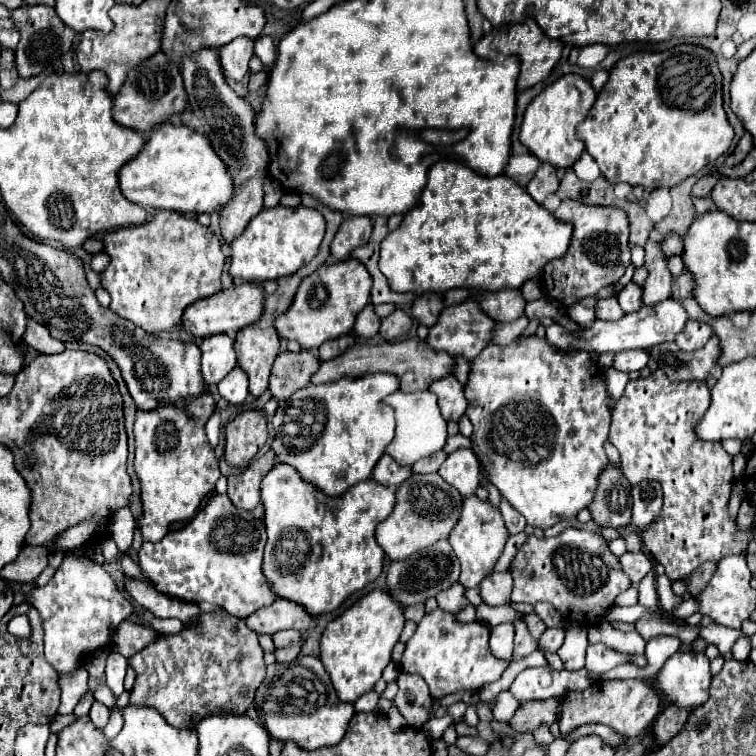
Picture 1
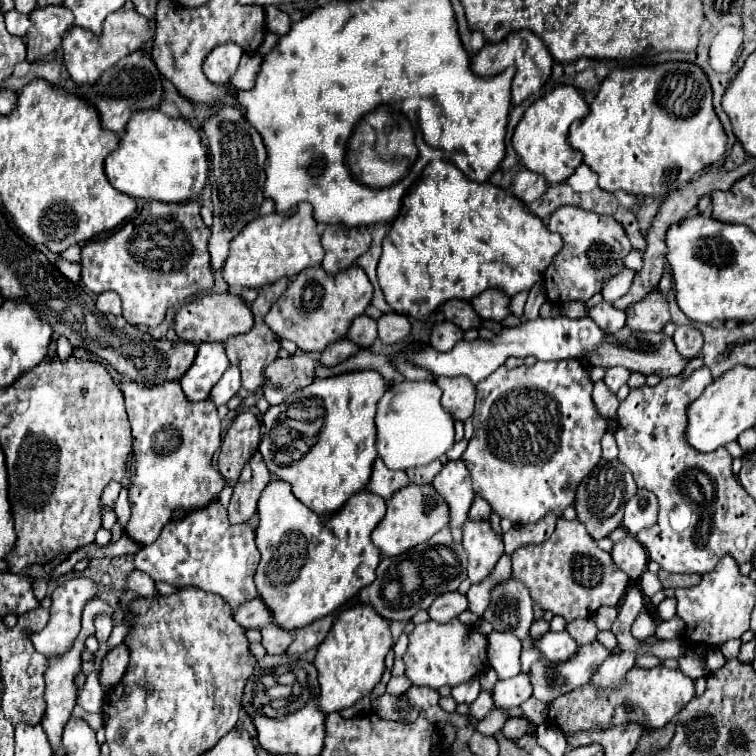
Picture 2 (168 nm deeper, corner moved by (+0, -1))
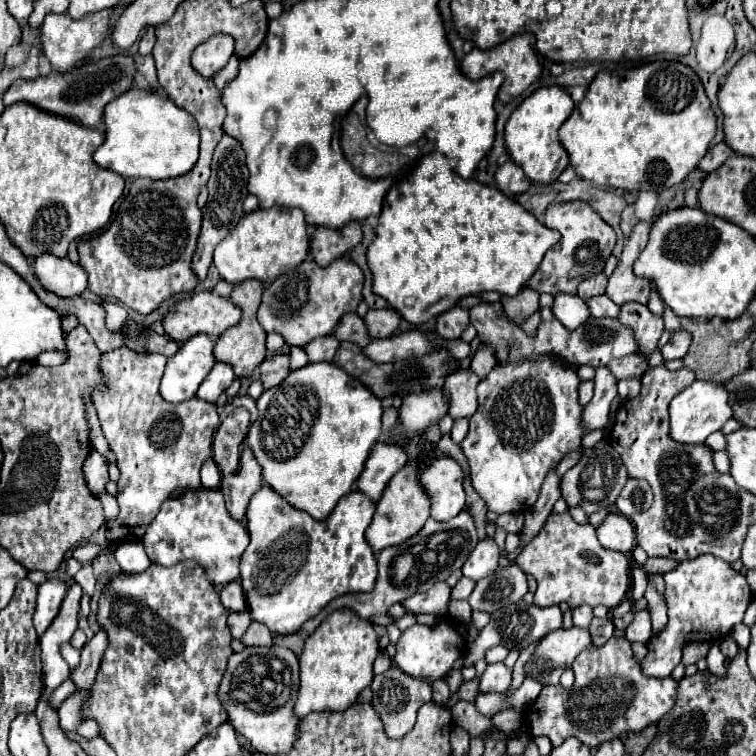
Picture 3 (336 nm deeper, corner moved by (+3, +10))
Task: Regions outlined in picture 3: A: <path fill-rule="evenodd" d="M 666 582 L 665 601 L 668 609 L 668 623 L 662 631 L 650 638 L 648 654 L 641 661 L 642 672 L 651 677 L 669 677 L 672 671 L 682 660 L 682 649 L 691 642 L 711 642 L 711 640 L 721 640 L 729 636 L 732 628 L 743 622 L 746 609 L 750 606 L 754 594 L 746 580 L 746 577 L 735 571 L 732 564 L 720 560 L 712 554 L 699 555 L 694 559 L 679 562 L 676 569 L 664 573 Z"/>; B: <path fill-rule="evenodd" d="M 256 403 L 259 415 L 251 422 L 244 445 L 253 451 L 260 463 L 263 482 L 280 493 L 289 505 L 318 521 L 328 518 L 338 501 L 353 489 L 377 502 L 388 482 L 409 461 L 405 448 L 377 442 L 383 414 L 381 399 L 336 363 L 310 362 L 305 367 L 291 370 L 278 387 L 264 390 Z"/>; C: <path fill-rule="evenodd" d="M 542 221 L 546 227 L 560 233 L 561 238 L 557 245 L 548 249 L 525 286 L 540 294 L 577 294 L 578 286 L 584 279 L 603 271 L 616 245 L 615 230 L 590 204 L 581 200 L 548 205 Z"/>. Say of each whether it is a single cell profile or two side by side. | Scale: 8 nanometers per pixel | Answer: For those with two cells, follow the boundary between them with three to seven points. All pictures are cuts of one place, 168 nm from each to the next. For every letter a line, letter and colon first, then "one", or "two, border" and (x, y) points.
A: one
B: two, border (377, 442), (370, 449), (363, 469), (356, 479), (354, 484), (356, 488)
C: one

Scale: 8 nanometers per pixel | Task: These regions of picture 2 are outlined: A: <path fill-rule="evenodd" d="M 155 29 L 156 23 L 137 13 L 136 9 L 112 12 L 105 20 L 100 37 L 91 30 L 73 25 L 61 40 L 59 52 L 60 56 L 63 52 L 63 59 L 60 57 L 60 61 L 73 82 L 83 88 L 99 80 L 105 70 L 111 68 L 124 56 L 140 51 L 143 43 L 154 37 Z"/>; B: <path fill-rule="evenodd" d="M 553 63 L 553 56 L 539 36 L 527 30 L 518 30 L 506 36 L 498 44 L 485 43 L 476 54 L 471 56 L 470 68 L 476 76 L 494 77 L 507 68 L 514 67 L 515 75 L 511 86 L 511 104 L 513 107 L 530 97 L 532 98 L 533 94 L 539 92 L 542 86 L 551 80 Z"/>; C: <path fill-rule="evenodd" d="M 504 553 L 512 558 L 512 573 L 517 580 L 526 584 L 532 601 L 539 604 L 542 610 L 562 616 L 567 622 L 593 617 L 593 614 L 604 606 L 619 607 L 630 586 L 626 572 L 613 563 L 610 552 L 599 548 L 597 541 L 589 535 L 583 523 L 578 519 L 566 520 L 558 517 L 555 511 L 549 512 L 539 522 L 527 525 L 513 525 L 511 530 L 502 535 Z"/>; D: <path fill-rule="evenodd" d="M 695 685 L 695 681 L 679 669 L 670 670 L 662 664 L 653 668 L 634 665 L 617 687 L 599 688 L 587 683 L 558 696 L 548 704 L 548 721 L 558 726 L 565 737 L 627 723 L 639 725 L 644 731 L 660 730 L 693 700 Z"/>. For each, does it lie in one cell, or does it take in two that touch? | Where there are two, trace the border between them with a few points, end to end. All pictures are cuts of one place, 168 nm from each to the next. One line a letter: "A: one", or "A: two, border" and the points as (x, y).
A: one
B: one
C: two, border (559, 518), (548, 537), (536, 543), (523, 545), (512, 555)
D: one

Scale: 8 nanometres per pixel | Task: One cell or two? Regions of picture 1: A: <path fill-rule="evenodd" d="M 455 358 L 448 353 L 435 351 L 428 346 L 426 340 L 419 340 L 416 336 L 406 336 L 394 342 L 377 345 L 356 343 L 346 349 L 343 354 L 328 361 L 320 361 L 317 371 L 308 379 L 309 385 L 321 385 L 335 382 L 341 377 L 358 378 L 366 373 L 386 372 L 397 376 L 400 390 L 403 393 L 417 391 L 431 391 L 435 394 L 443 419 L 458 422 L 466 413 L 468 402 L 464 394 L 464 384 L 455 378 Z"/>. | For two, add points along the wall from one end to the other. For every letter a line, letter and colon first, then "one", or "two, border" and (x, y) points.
A: two, border (453, 375), (449, 374), (435, 380), (428, 389)

